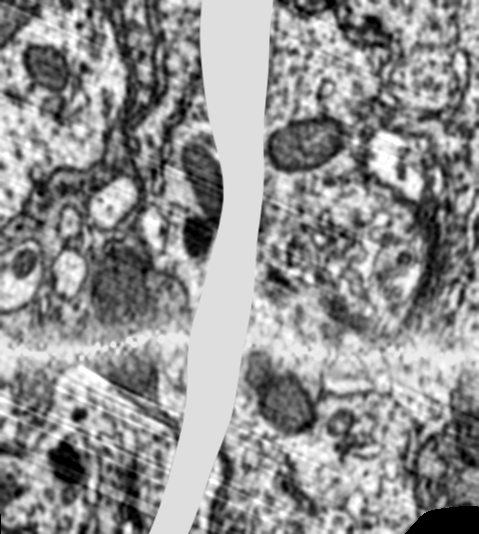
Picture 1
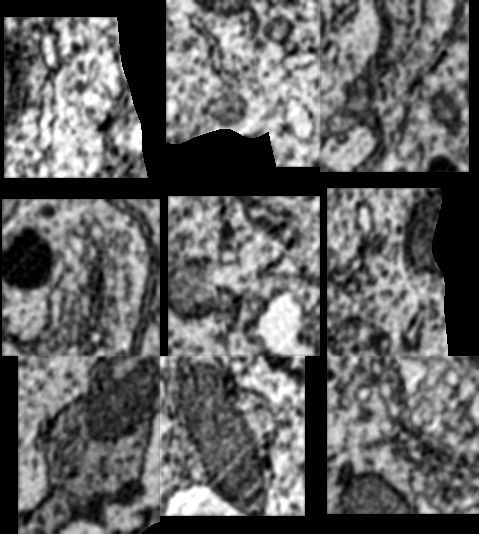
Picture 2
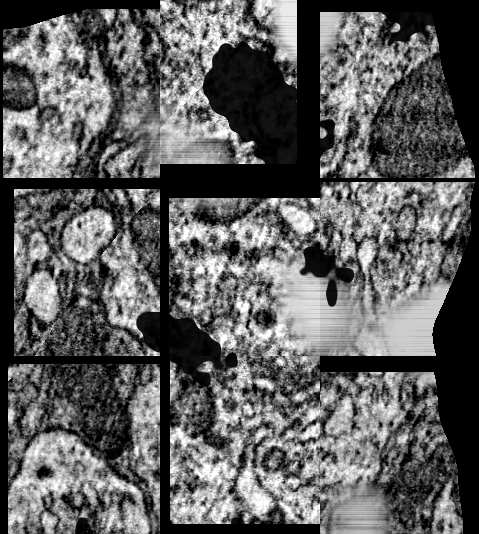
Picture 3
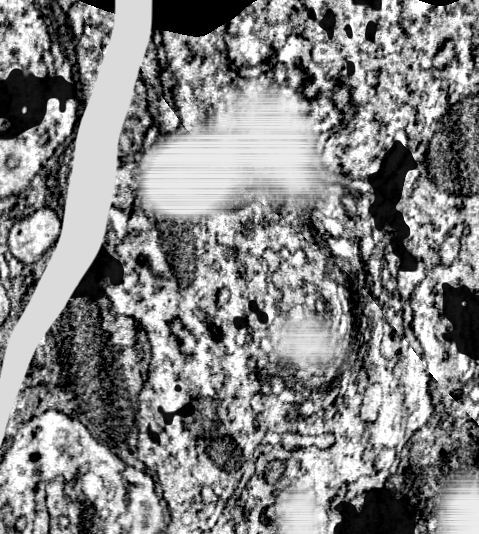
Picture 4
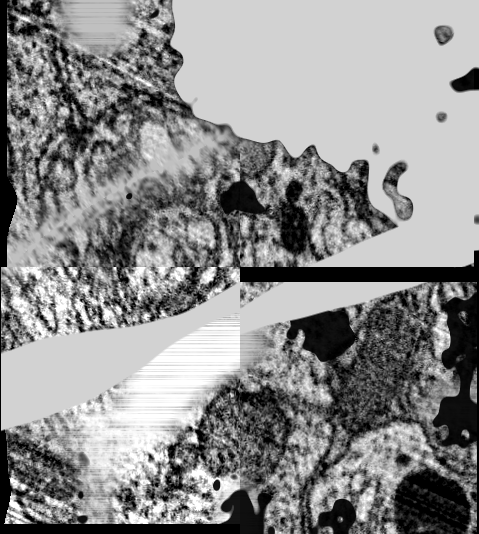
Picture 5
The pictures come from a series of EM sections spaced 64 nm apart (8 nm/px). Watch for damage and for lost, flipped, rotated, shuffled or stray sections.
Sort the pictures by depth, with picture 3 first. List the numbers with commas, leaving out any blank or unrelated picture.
3, 4, 1, 2, 5

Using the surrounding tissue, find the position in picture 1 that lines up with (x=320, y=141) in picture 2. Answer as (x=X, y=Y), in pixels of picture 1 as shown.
(x=85, y=193)

